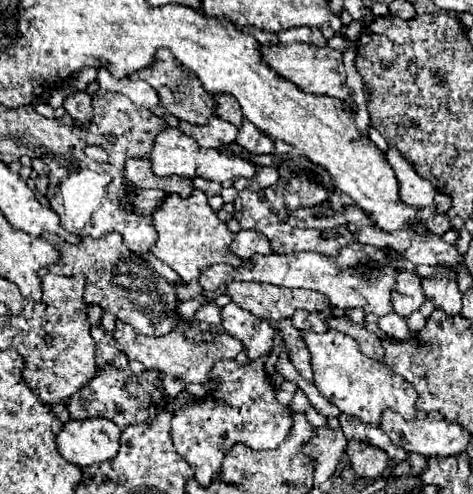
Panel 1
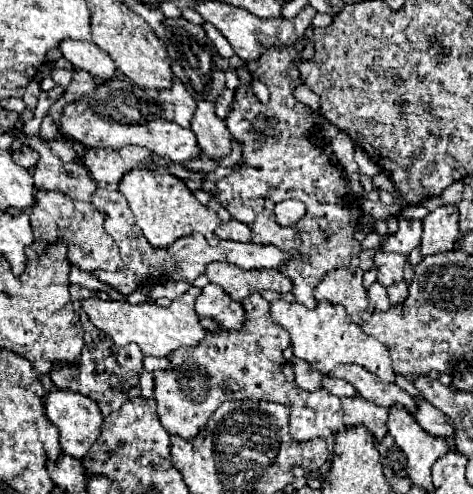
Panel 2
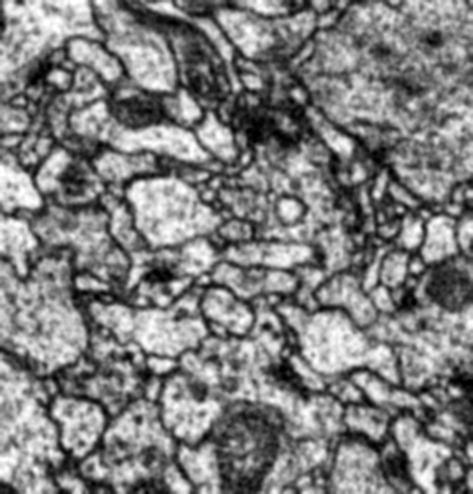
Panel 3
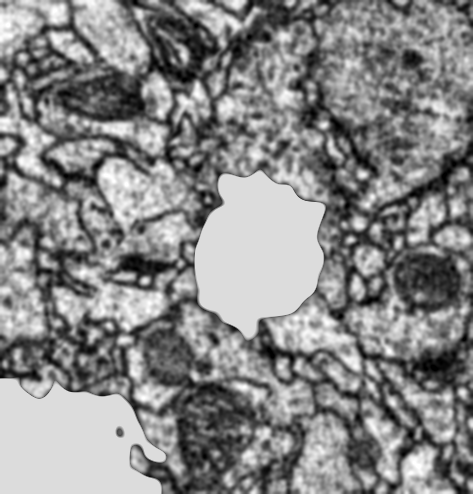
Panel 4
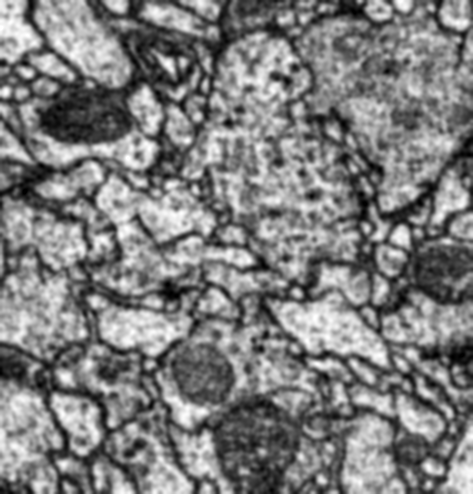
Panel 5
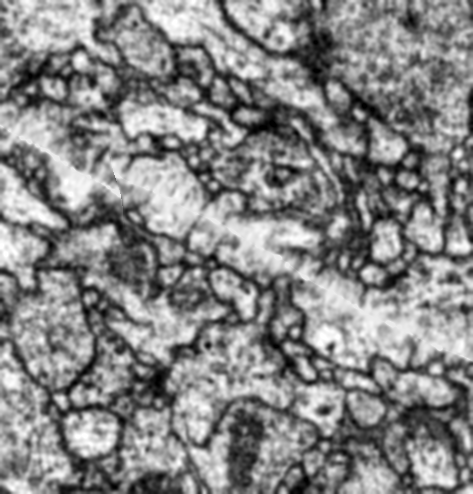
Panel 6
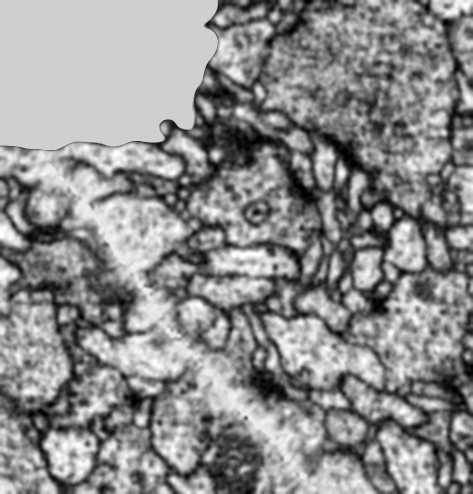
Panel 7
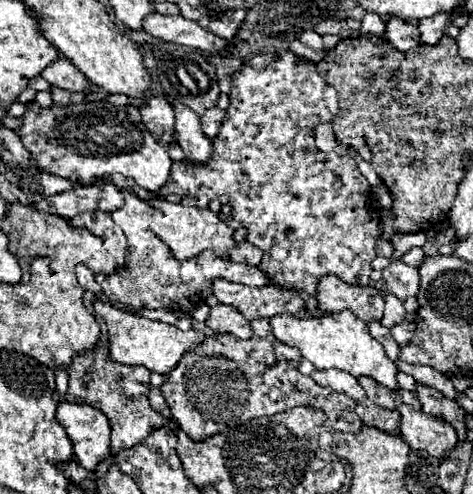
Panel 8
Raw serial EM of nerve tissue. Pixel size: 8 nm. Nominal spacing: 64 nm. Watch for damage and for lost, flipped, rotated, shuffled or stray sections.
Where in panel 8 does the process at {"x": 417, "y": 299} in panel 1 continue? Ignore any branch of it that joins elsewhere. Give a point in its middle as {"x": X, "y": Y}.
{"x": 403, "y": 280}

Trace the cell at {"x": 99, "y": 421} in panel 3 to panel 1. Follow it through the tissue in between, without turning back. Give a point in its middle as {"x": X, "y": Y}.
{"x": 96, "y": 441}

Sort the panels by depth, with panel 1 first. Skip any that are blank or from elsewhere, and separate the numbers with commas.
1, 6, 7, 3, 2, 4, 5, 8

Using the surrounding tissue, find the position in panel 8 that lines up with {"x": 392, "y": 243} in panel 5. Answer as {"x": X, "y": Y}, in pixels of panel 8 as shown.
{"x": 410, "y": 265}

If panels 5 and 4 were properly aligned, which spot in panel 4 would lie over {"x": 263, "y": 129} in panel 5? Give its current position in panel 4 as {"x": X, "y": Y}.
{"x": 277, "y": 106}

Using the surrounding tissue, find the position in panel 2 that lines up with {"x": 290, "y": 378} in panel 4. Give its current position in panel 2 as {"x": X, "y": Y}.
{"x": 315, "y": 389}

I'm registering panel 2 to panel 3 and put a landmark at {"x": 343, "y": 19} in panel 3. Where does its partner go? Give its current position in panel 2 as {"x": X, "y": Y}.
{"x": 343, "y": 19}

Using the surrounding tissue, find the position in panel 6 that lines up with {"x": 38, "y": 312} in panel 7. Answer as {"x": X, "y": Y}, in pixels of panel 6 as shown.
{"x": 61, "y": 288}

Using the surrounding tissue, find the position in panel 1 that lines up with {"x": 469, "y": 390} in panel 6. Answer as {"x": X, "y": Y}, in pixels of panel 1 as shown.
{"x": 469, "y": 439}

